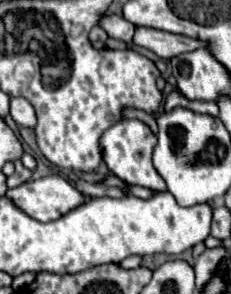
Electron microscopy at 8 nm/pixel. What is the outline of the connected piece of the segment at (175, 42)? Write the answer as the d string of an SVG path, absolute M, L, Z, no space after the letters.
M136 27L134 43L154 51L162 59L172 59L180 53L190 53L190 51L208 47L208 41L192 39L186 35L174 35L174 33L166 33L158 29L148 29L148 27Z

